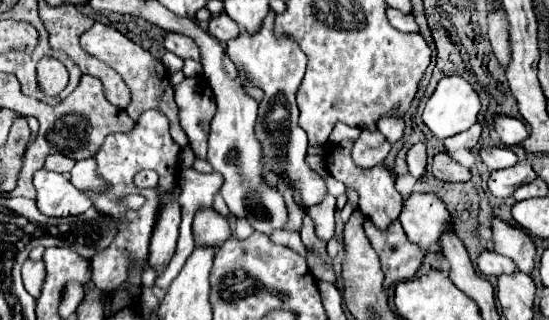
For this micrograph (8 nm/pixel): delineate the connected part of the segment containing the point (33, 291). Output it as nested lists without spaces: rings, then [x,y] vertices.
[[[27,259],[23,265],[23,285],[35,299],[41,295],[41,287],[45,283],[45,265],[43,261]]]

